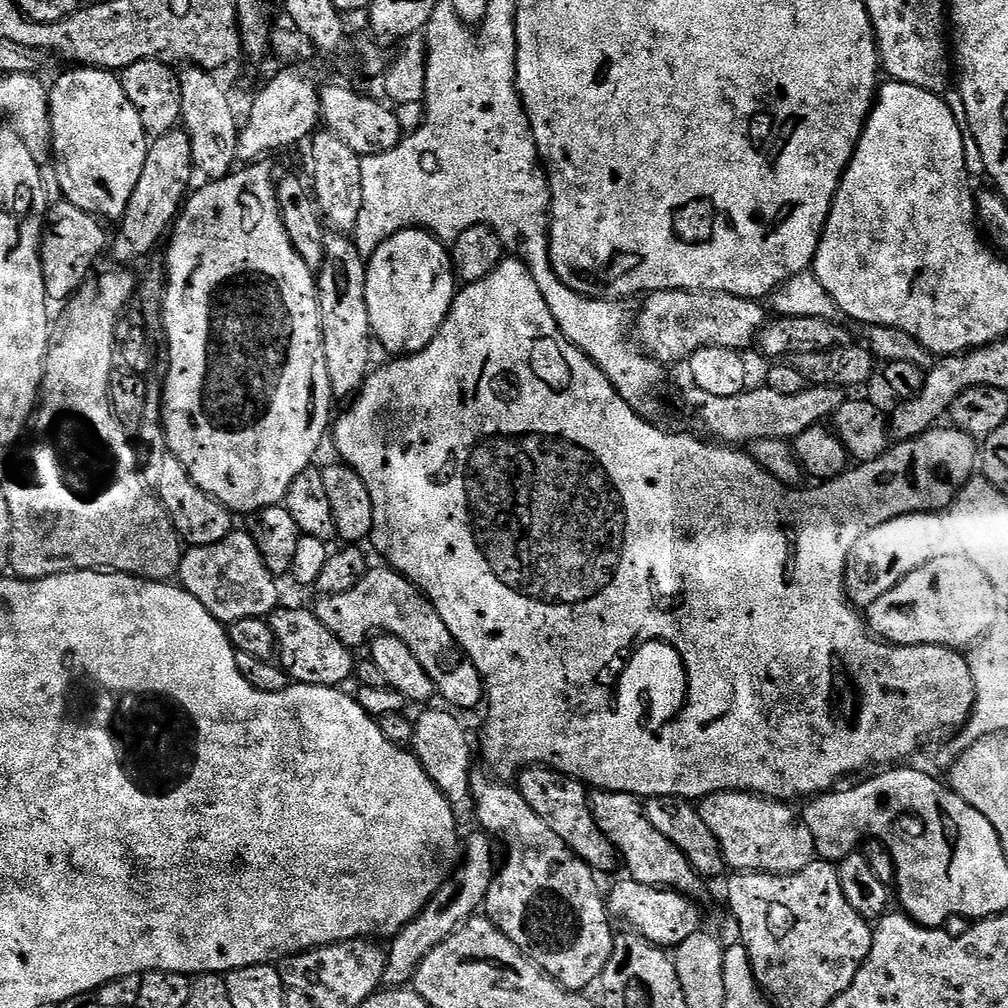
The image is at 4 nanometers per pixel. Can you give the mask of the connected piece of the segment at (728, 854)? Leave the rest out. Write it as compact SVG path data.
M715 792L699 801L698 811L702 822L710 828L710 834L718 838L718 846L729 869L741 872L771 872L773 876L791 876L793 872L806 870L817 859L814 834L804 825L801 813L791 803L769 800L751 792Z

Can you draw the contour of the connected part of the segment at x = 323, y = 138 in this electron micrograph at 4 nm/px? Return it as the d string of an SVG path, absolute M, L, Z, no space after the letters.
M320 130L311 137L312 180L310 188L320 207L325 225L336 234L352 234L356 231L358 214L362 210L362 162L360 155L346 146L327 130Z

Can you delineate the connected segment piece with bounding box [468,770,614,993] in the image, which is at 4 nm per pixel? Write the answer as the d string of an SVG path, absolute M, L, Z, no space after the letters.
M480 770L473 771L472 781L468 787L471 803L476 803L476 820L480 823L477 825L487 832L489 836L499 841L499 843L500 840L504 843L504 848L508 851L508 857L505 858L504 865L502 863L499 865L496 877L492 879L492 885L484 899L483 911L486 913L487 919L492 920L494 926L498 930L502 930L502 934L506 934L506 938L510 938L510 942L514 942L514 946L518 946L521 954L535 968L543 970L548 977L552 980L557 980L569 992L583 993L585 990L588 990L584 988L590 987L591 984L593 987L599 981L602 970L612 953L612 942L614 939L614 931L612 932L614 924L608 914L606 896L603 891L600 893L600 888L596 885L596 880L598 880L597 873L593 872L589 864L582 862L582 858L578 858L574 854L574 850L570 850L570 846L566 846L566 842L562 842L562 838L558 838L558 834L554 834L554 830L550 830L550 826L546 826L546 822L542 822L542 818L538 818L538 814L534 814L534 810L530 810L530 805L526 802L526 798L522 798L522 794L515 786L508 782L497 782L487 771L484 772L480 772Z

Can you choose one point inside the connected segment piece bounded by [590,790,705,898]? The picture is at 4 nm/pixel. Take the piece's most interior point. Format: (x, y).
(652, 859)

